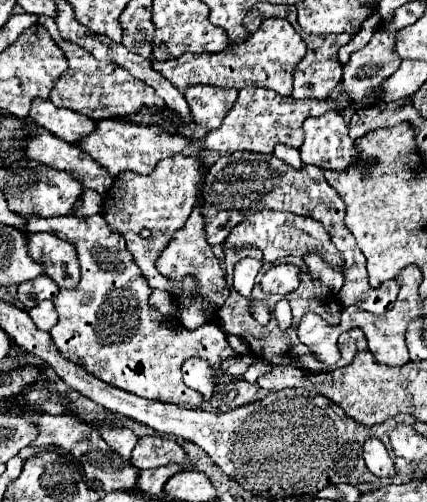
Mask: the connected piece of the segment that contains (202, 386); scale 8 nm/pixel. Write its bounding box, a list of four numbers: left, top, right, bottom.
[182,358,216,400]

